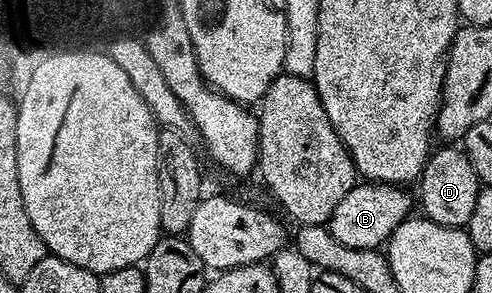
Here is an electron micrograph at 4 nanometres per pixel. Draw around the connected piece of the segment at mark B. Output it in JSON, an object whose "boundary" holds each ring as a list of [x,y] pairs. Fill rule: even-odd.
{"boundary":[[[371,181],[357,182],[355,187],[342,197],[338,209],[328,219],[328,231],[342,245],[350,245],[354,249],[379,248],[387,244],[389,237],[409,218],[414,199],[407,195],[403,186],[394,183],[373,183]]]}

